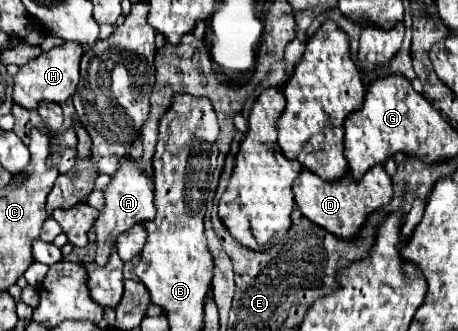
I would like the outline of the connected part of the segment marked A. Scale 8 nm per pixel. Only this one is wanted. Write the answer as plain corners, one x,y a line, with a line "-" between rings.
123,157
119,163
119,171
113,175
107,191
105,191
105,209
101,211
99,219
95,221
95,229
97,229
97,255
95,255
95,263
99,267
103,267
113,249
117,247
117,239
119,235
123,235
125,231
129,231
135,225
143,225
149,219
155,219
155,203
153,203
155,191
153,191
153,177
149,173
143,173
139,169
139,163

